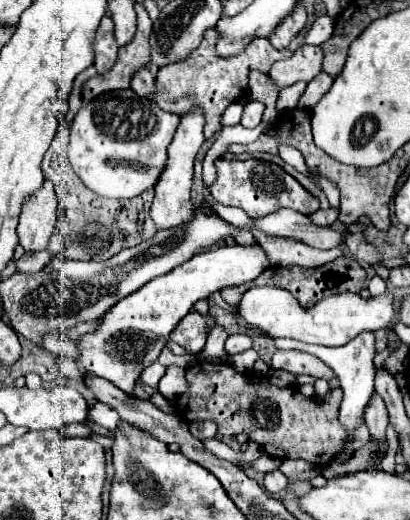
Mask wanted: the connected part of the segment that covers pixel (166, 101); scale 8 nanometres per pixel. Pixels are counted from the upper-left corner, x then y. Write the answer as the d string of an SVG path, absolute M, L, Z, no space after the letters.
M213 28L207 30L197 50L193 50L185 60L163 66L157 72L157 82L159 82L157 104L161 106L161 110L183 116L189 114L193 108L201 108L205 116L205 138L211 138L215 132L221 130L221 116L225 108L249 92L247 76L251 70L269 72L275 60L285 60L291 56L289 50L275 50L267 38L257 38L255 42L251 42L251 46L247 46L247 50L243 50L243 54L231 58L219 58L215 54L215 38L217 38L215 30Z

